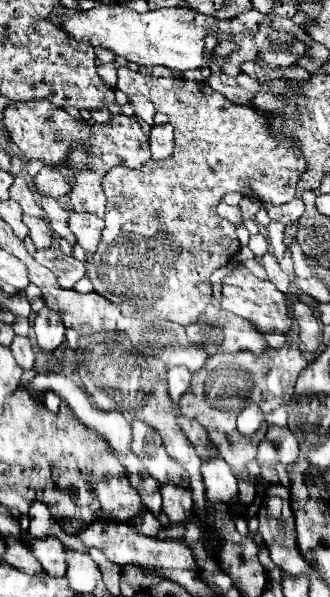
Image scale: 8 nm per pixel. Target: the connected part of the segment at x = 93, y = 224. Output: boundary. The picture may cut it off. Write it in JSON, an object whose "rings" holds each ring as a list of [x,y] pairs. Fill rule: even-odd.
{"rings":[[[70,212],[70,220],[68,220],[72,232],[76,234],[78,244],[84,248],[84,252],[94,254],[100,238],[102,238],[102,230],[104,230],[104,220],[92,214],[78,214],[78,212]]]}

